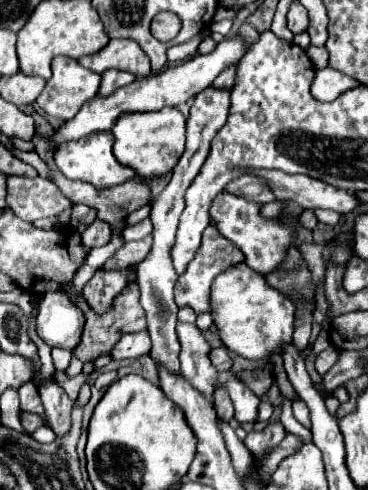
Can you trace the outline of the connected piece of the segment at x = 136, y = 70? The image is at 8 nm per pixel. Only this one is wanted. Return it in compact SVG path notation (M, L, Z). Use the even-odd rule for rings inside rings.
M114 38L100 52L82 56L78 62L84 68L98 72L98 74L102 74L108 68L130 72L136 78L144 78L152 74L148 56L140 50L140 46L134 40L128 40L128 38Z

